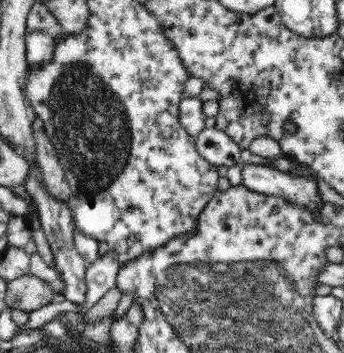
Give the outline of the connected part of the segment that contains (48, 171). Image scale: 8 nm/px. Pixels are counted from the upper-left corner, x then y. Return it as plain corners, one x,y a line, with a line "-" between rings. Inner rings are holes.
42,126
36,130
36,150
34,153
36,153
36,165
42,173
42,183
48,189
48,193
59,201
68,202
71,188
65,179
64,167
59,162
56,149

